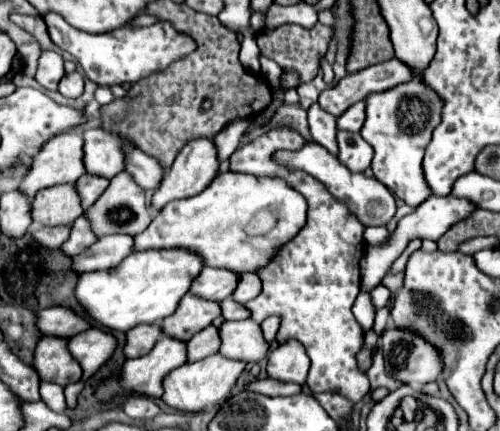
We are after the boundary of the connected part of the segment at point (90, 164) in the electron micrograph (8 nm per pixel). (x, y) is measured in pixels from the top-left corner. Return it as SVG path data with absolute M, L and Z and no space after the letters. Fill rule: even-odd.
M90 129L84 135L84 167L86 173L112 179L124 171L124 155L118 137L106 133L104 129Z

